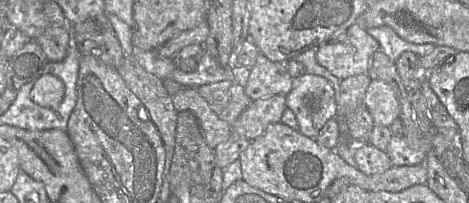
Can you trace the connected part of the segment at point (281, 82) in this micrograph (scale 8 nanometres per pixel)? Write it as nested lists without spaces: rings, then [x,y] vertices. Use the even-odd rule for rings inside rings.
[[[259,52],[244,89],[252,101],[272,95],[286,96],[292,88],[292,81],[287,62],[271,61]]]

